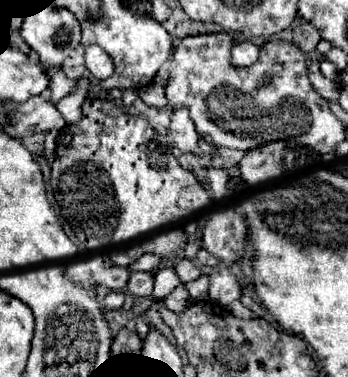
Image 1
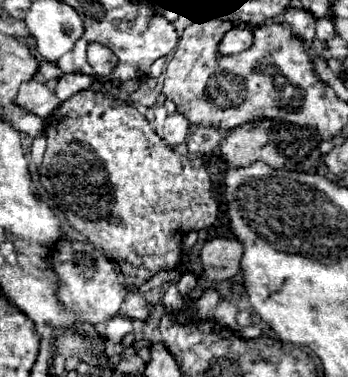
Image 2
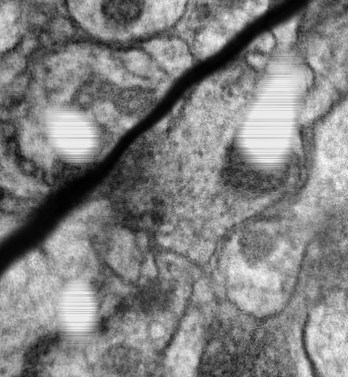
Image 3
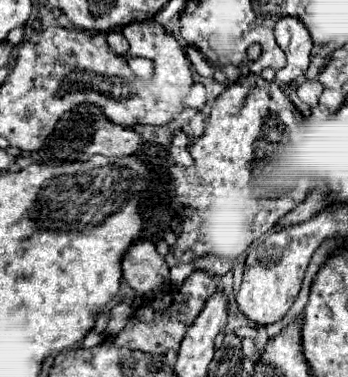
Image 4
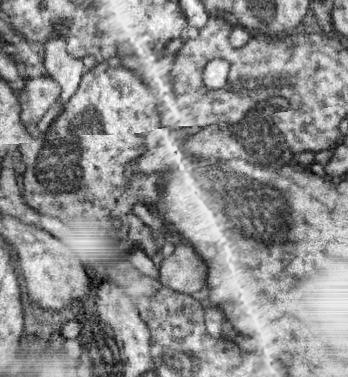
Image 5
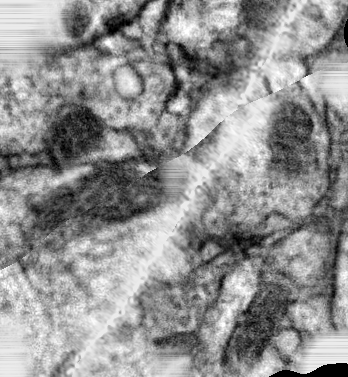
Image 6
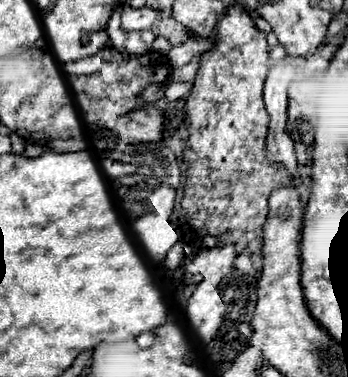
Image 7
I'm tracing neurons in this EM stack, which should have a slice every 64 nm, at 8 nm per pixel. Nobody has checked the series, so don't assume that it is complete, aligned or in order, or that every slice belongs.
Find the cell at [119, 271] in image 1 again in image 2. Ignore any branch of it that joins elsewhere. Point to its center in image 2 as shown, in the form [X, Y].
[89, 288]

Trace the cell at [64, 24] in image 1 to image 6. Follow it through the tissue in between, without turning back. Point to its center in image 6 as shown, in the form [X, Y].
[285, 77]

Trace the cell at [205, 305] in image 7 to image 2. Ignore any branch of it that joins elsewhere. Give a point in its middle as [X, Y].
[163, 374]

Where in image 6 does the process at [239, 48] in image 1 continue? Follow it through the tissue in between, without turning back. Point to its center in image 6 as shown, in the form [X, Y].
[113, 43]

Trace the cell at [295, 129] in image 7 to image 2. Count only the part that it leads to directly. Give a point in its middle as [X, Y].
[34, 98]

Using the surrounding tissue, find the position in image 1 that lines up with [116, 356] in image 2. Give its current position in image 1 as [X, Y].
[107, 331]

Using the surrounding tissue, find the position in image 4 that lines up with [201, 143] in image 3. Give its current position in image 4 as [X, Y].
[221, 157]

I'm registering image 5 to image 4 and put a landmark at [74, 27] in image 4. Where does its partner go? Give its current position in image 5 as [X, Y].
[287, 29]

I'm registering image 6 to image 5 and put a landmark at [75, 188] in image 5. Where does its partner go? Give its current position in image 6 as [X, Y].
[275, 181]

